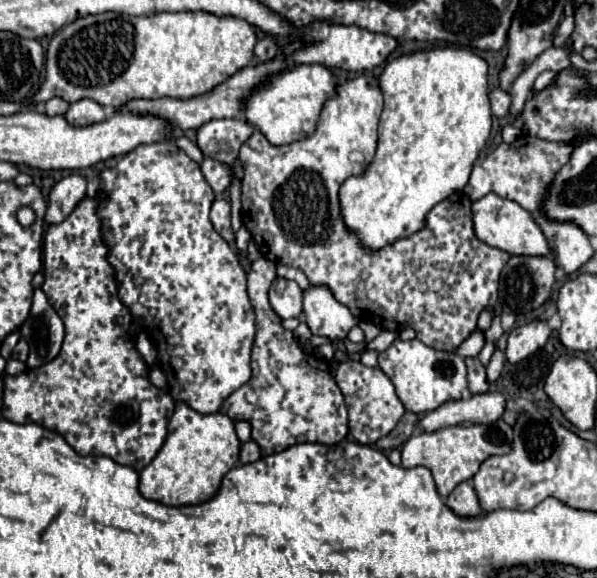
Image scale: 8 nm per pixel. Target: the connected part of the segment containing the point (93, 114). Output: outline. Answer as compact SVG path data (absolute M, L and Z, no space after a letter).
M84 99L84 101L76 101L70 105L70 109L66 111L64 119L74 125L74 127L86 127L92 123L100 123L106 119L104 109L92 101L92 99Z

